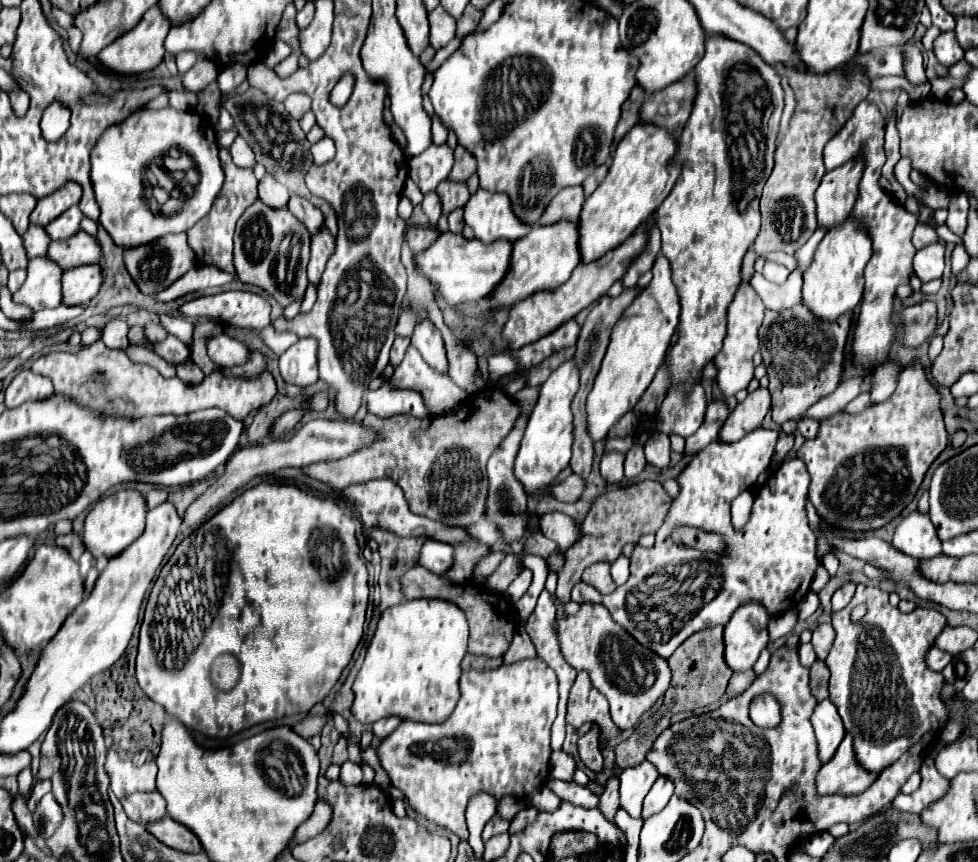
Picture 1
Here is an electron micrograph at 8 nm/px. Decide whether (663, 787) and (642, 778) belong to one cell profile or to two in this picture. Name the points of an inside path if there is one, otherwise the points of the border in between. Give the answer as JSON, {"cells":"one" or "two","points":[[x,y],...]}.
{"cells":"two","points":[[642,818],[642,806],[645,797],[660,775]]}

